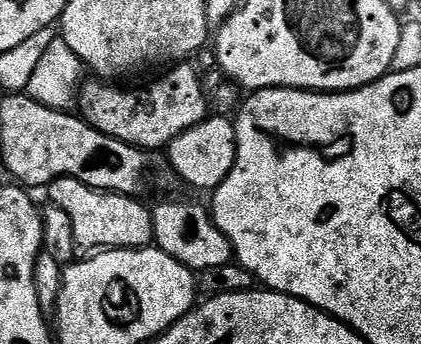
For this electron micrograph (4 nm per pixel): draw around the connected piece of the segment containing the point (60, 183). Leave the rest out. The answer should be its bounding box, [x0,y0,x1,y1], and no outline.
[47,179,154,253]

